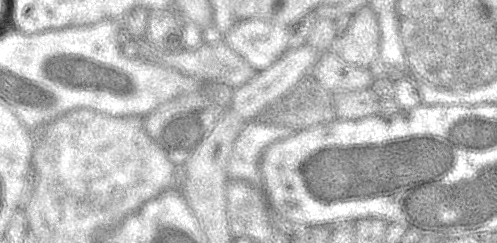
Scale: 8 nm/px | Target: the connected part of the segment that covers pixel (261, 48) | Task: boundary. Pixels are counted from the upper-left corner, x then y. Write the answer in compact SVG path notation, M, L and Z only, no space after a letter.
M250 18L238 21L223 39L260 72L272 66L287 51L288 26L267 19Z

